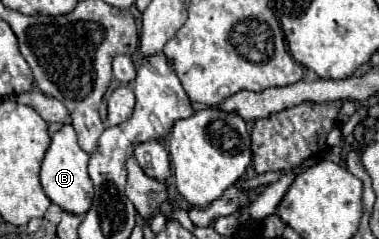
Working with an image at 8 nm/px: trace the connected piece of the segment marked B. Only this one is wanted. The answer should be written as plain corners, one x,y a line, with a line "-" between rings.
63,125
61,131
51,135
51,145
41,163
41,185
55,205
73,215
85,215
85,211
89,211
89,203
93,203
93,183
87,175
87,161
89,155
79,147
71,125

